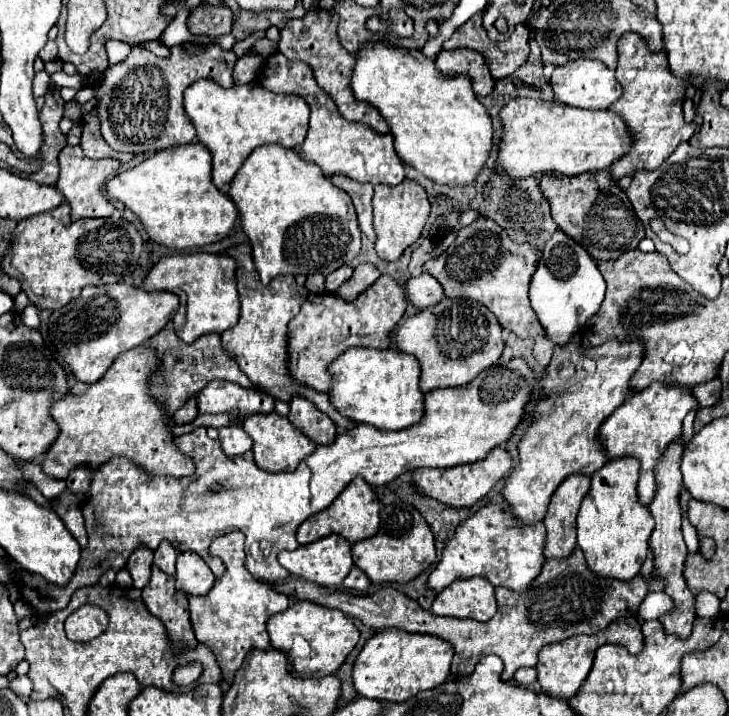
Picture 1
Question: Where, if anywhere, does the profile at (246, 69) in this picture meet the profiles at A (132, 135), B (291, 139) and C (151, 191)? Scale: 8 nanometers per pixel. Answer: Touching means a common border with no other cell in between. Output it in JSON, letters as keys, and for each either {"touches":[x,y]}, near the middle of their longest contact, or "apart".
{"A":{"touches":[232,72]},"B":{"touches":[243,84]},"C":"apart"}

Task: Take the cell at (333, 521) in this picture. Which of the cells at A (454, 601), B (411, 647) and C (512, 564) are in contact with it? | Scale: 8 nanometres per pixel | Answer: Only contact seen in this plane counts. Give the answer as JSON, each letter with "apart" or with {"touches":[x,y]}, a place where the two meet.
{"A":"apart","B":"apart","C":"apart"}

